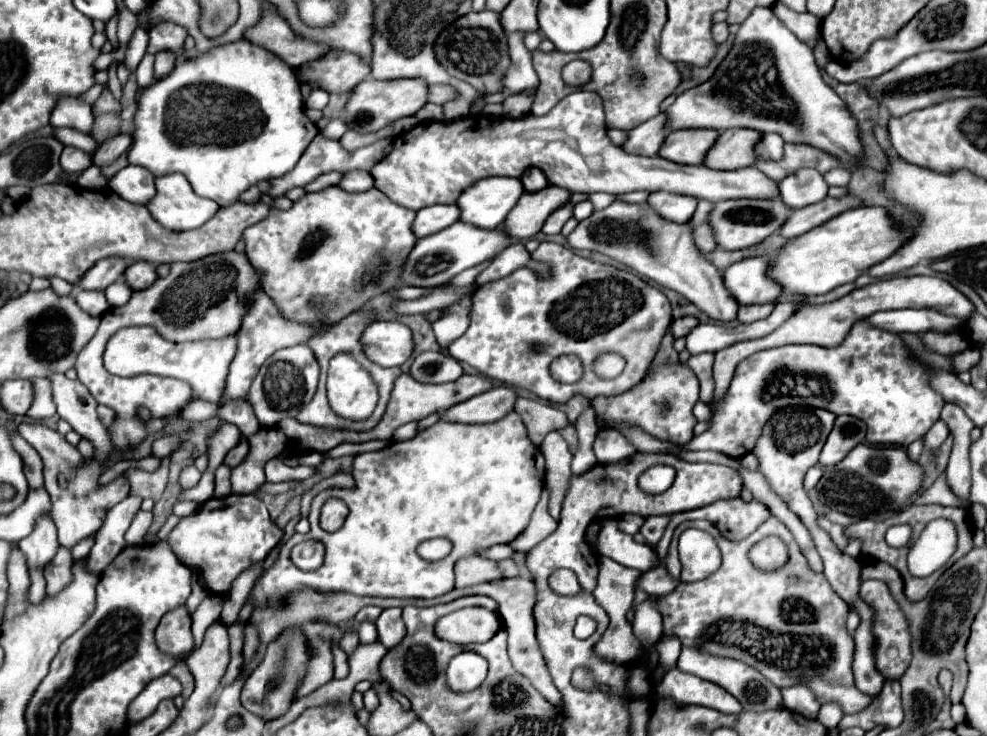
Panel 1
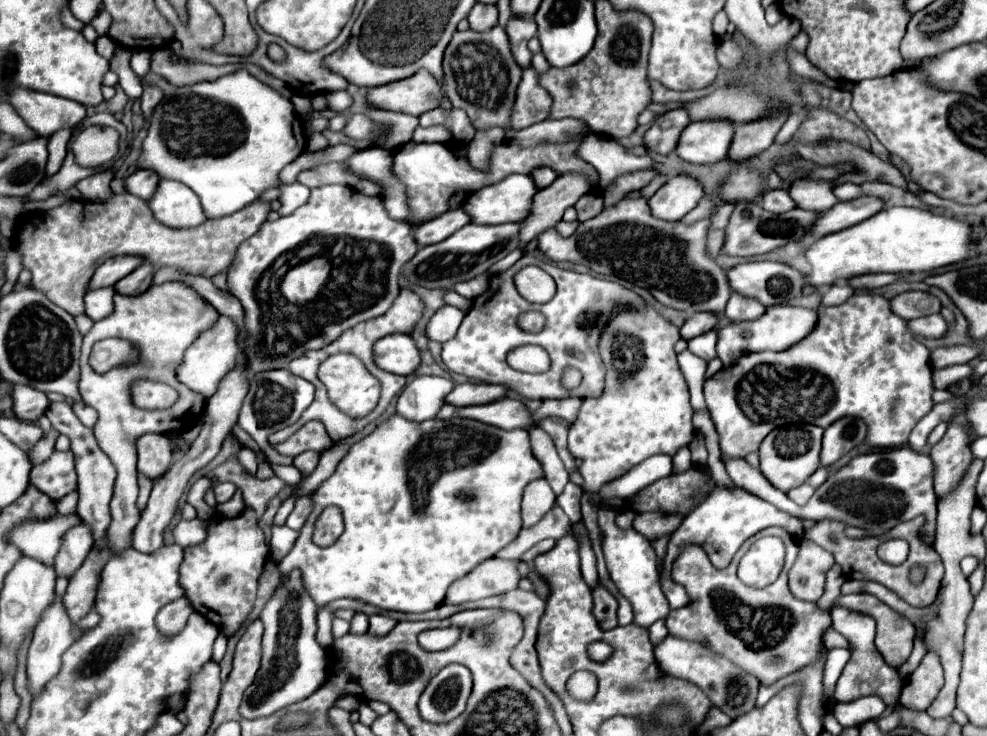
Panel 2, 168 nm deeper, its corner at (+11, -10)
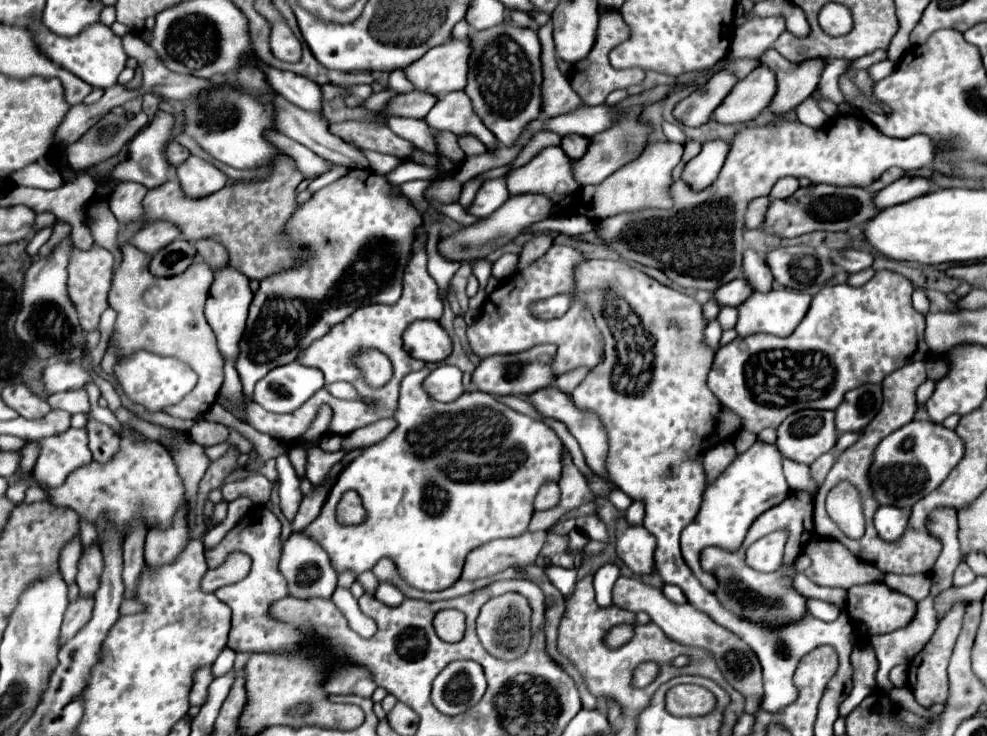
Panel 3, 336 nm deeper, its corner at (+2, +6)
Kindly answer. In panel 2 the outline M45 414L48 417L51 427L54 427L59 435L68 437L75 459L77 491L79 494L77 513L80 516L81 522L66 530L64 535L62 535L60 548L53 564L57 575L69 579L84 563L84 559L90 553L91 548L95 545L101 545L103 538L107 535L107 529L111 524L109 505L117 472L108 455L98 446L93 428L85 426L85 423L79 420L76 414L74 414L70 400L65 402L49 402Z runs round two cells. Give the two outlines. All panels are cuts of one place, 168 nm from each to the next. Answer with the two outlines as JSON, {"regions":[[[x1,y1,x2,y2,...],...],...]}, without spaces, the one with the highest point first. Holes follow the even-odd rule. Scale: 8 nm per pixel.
{"regions":[[[70,400,62,402,49,402,45,412,51,427,54,427,59,435,68,437,71,451,75,459,75,470,77,475,77,491,79,502,77,513,80,521,92,528,95,545,101,545,103,538,107,535,107,529,111,524,110,500,112,498,114,481,116,480,116,467,108,455,100,449,93,433,93,428,85,426,83,421,74,414]],[[79,522,66,530,53,564,56,574,71,578,94,546,92,528,88,524]]]}

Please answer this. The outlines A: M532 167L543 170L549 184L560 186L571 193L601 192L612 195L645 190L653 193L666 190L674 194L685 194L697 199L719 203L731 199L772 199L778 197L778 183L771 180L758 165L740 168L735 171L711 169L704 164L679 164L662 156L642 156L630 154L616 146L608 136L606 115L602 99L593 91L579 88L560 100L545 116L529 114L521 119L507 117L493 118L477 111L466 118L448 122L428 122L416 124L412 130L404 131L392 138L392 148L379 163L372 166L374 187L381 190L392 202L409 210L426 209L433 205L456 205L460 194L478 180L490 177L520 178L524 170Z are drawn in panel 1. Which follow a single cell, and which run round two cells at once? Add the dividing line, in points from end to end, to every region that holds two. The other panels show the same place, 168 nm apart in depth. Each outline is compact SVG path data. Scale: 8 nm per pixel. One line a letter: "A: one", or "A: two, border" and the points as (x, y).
A: one

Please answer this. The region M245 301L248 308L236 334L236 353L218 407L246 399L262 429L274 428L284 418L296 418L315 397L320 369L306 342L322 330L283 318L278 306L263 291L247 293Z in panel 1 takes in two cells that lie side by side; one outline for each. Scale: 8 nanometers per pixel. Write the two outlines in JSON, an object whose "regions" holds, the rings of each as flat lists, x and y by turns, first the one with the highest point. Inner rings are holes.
{"regions":[[[255,290,247,293,245,301,248,303,248,308,243,314,241,328,236,334,236,353,229,366,224,392,218,407,223,407,223,405,232,401,246,399,251,383,254,382,259,369,261,369,267,358,270,358,277,350,296,346,296,344,306,344,311,337,315,337,317,333,322,331,314,329,309,324,304,325,283,318,278,306,275,306,271,298,268,298,263,291]],[[306,344,282,348,267,358,246,397,262,429,278,427,284,418,296,418,302,408,315,397,319,375,319,365]]]}

